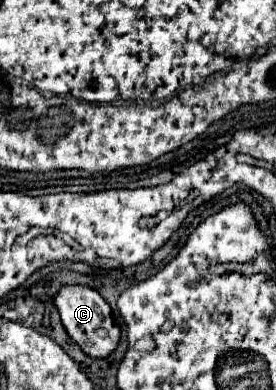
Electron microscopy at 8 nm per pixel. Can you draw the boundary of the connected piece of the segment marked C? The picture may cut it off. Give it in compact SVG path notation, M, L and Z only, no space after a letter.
M63 285L55 295L55 307L61 315L63 327L67 329L69 337L91 357L107 357L119 343L119 327L111 317L111 307L105 299L87 285Z

